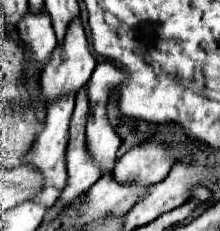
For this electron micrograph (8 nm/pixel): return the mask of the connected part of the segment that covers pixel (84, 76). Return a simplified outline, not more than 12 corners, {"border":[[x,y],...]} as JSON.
{"border":[[80,17],[42,71],[46,101],[88,83],[96,57]]}

